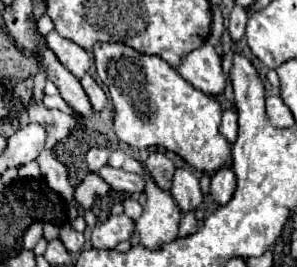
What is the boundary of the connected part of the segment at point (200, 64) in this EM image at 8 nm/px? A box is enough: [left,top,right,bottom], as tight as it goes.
[177,42,227,96]

